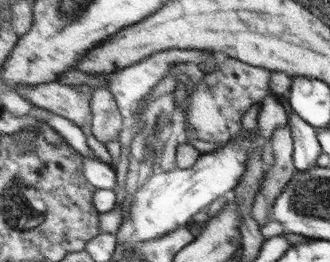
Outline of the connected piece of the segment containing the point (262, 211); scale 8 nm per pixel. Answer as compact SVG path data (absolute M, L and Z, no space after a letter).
M287 134L278 136L279 157L273 161L269 171L264 173L264 180L260 183L260 188L254 197L252 205L253 219L263 227L269 223L269 214L275 198L283 192L283 188L297 173L292 161L294 146L292 139Z

